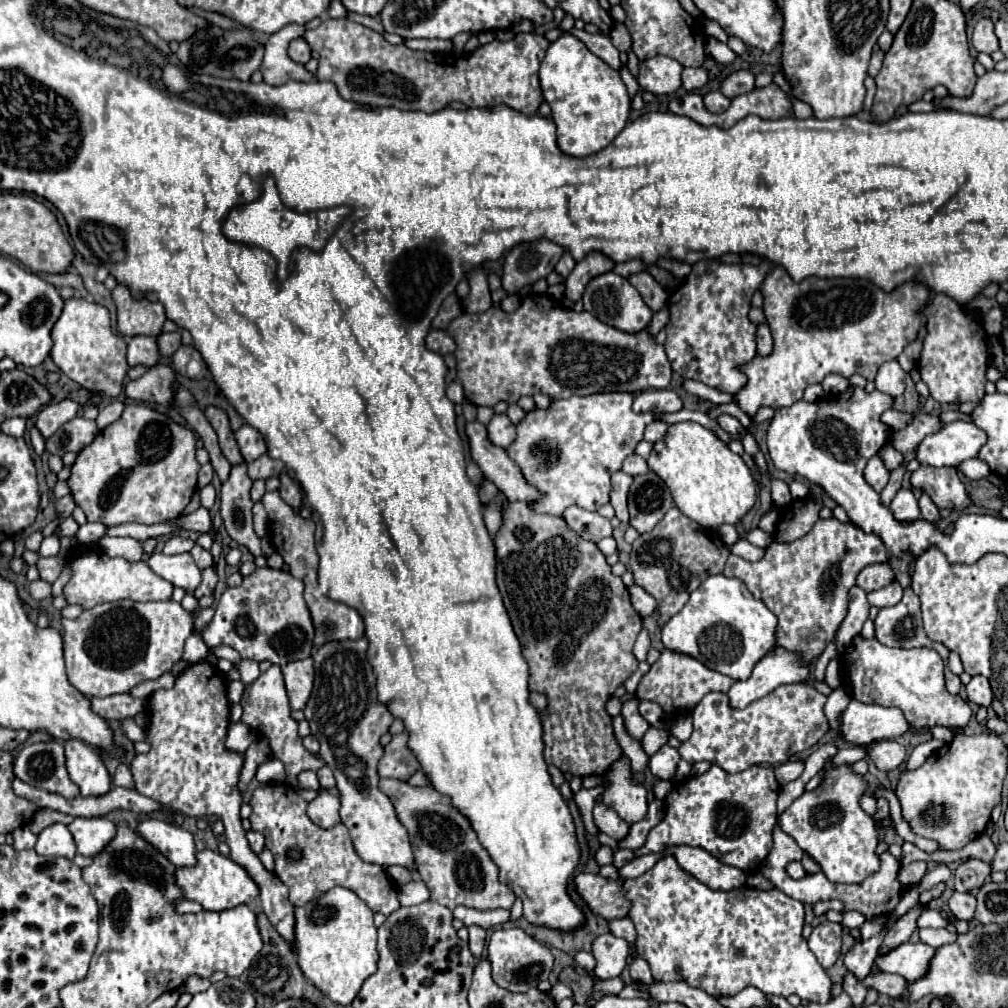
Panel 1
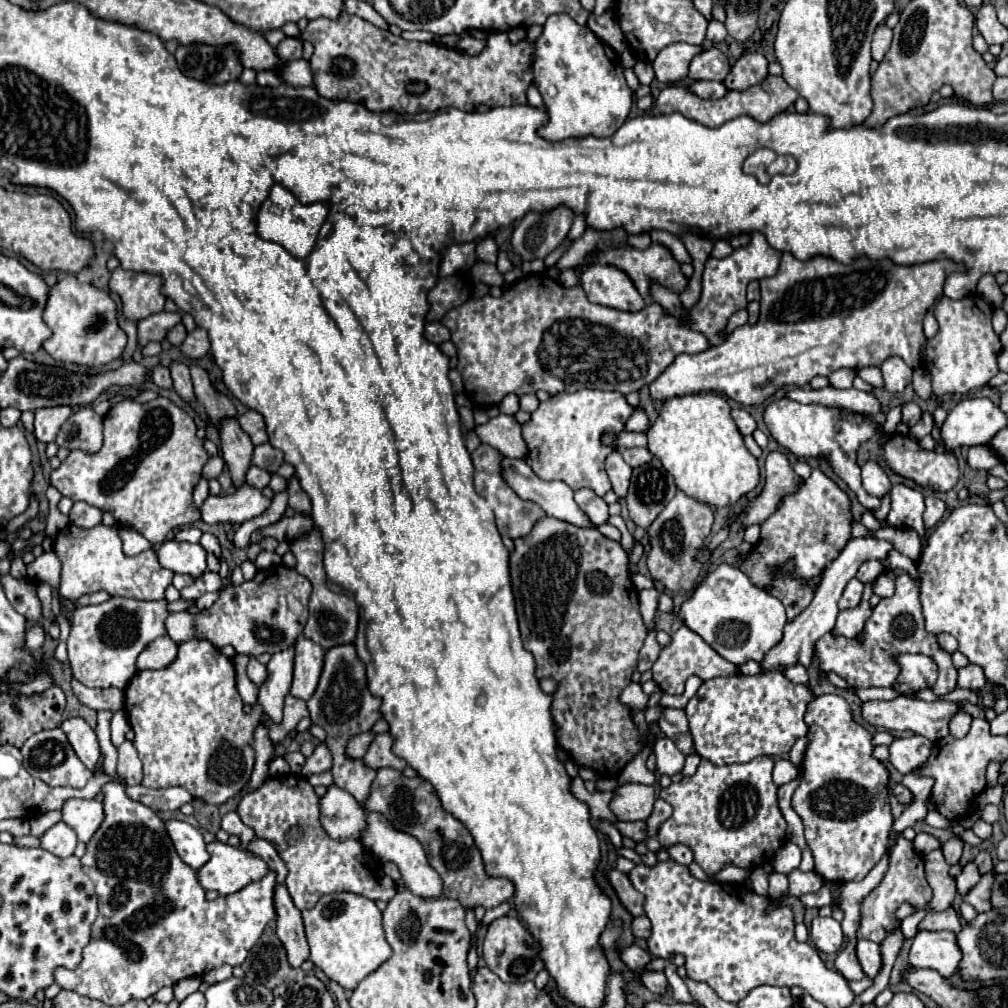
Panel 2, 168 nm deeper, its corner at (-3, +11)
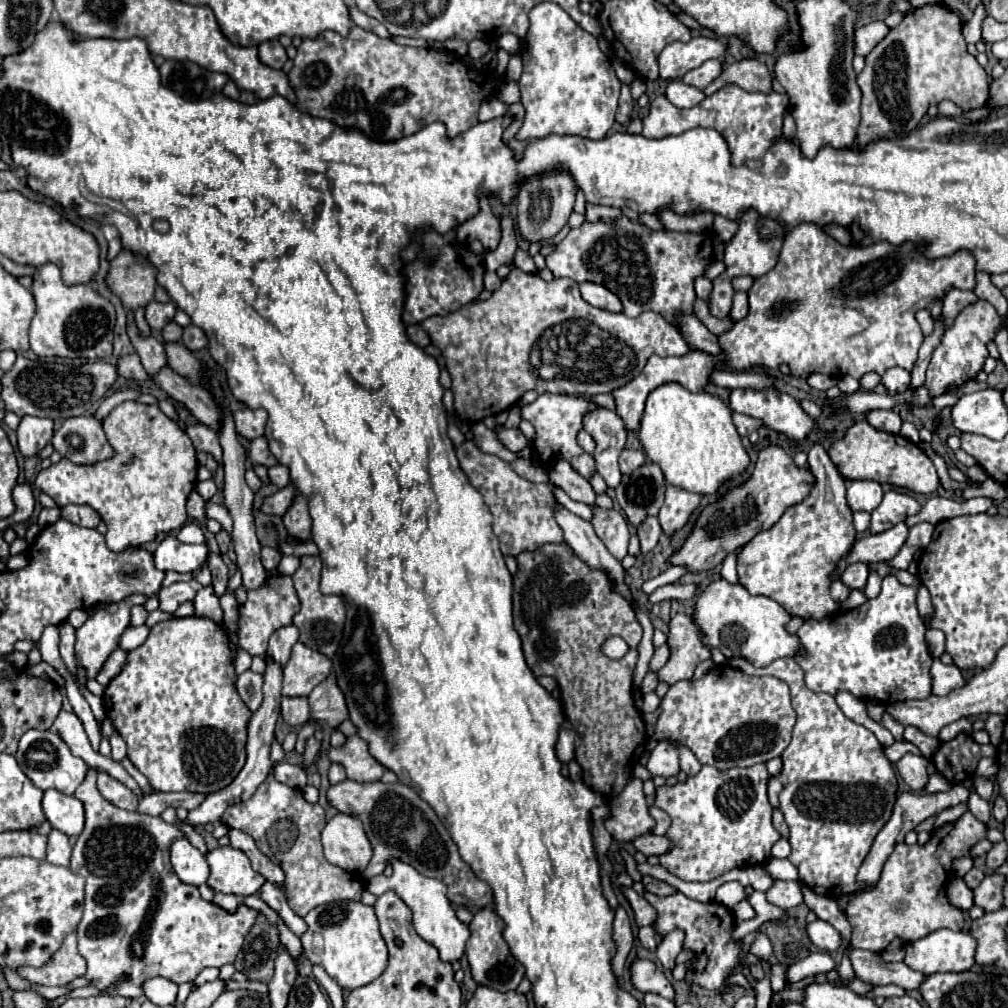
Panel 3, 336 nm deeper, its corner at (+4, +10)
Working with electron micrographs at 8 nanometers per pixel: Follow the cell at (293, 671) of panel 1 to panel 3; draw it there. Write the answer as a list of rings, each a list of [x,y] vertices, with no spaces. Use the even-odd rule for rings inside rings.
[[[297,642],[289,662],[283,666],[283,696],[309,696],[309,692],[331,672],[331,660],[321,652]]]

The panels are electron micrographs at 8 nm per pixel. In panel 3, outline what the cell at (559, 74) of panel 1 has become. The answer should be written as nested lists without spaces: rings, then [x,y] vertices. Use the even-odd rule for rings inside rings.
[[[541,2],[529,12],[529,30],[523,40],[523,74],[519,78],[521,104],[525,108],[523,126],[517,132],[517,140],[537,140],[549,134],[559,136],[583,136],[589,140],[601,140],[615,124],[615,110],[619,100],[619,80],[607,56],[599,50],[597,38],[585,32],[573,22],[573,18],[553,2]]]

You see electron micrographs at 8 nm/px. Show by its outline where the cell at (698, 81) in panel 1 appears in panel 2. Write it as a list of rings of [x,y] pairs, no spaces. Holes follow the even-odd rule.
[[[710,47],[692,59],[688,77],[694,81],[700,81],[700,79],[722,81],[728,75],[728,71],[730,71],[730,65],[726,55],[720,53],[716,47]]]

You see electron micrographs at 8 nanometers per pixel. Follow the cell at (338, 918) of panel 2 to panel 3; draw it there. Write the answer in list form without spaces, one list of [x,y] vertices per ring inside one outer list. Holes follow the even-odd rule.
[[[329,902],[313,908],[305,922],[309,930],[301,936],[305,956],[311,964],[319,964],[325,972],[337,980],[345,990],[355,990],[373,982],[387,968],[387,946],[379,932],[379,922],[373,906],[361,902]]]

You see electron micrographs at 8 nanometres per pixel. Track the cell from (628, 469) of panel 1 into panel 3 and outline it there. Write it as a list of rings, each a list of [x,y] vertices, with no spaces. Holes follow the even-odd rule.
[[[623,450],[619,456],[619,466],[623,474],[629,474],[633,470],[637,470],[641,464],[645,464],[645,454],[643,450]]]

